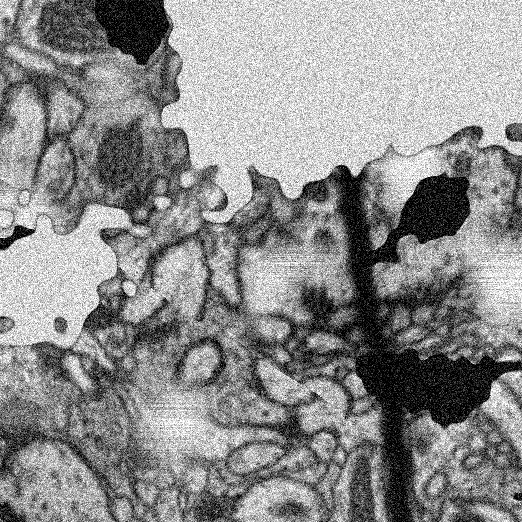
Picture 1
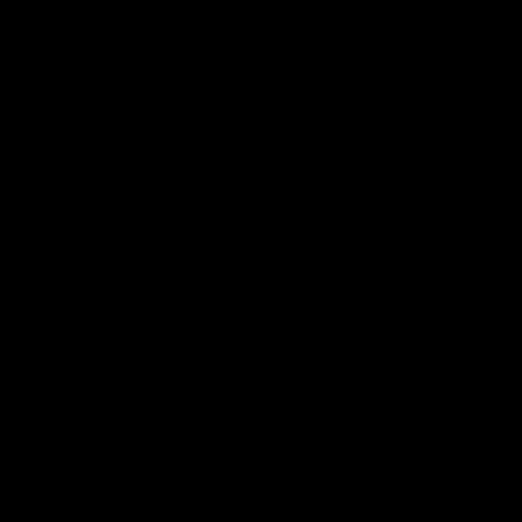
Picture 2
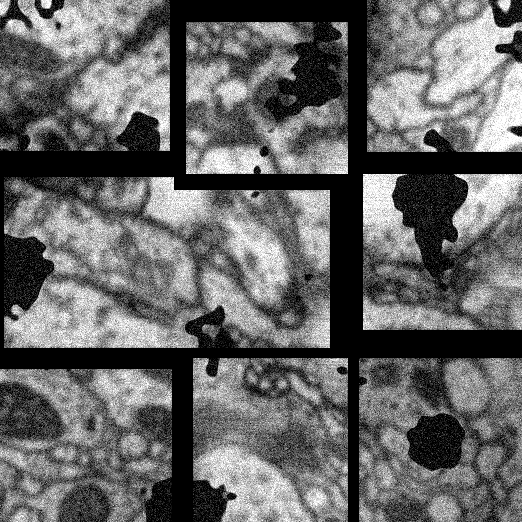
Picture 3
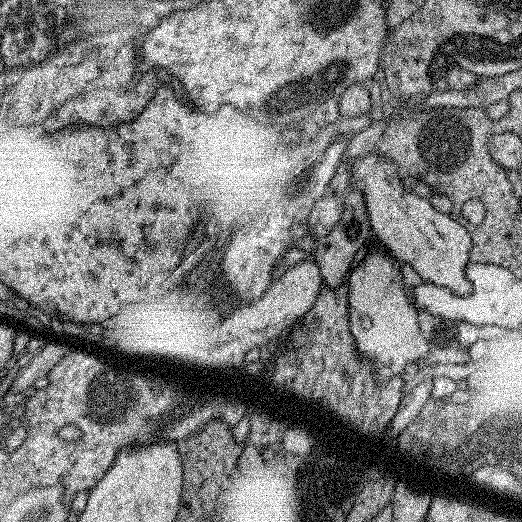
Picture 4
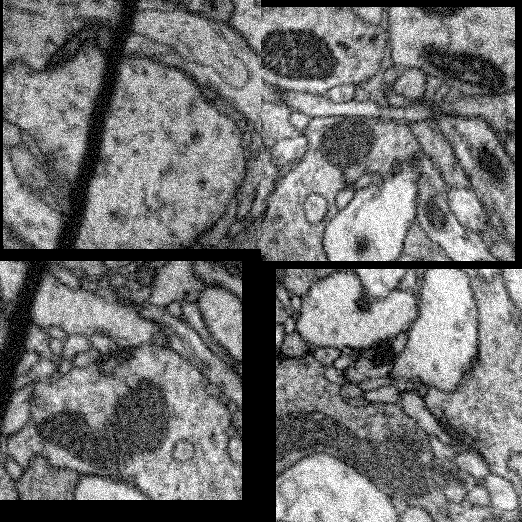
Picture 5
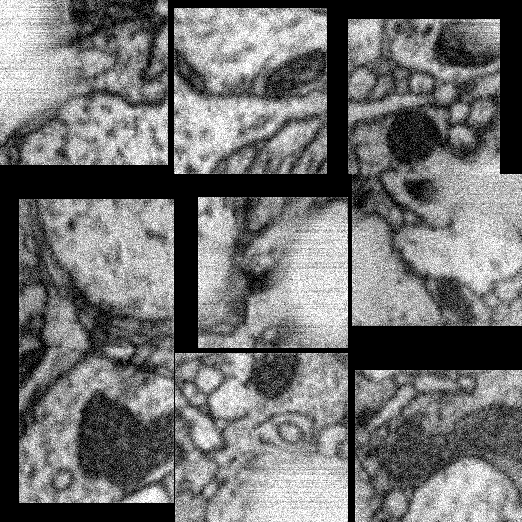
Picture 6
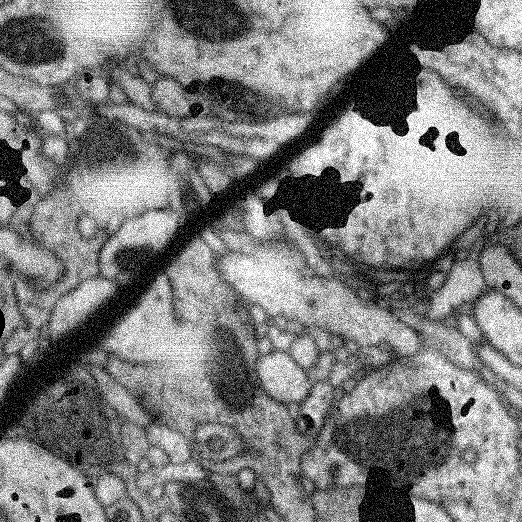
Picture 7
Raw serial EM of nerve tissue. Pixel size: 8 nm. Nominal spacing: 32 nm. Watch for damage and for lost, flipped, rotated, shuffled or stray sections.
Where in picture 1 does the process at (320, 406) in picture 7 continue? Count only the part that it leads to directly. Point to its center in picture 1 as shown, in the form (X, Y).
(323, 443)

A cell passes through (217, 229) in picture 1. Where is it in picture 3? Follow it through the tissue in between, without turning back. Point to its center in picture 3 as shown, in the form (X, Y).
(176, 259)

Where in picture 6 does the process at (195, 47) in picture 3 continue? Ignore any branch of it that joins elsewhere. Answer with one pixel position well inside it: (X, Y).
(185, 371)

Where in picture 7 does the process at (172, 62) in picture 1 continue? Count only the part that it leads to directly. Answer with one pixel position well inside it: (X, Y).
(167, 95)

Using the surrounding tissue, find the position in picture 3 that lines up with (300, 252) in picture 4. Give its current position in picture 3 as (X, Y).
(216, 259)

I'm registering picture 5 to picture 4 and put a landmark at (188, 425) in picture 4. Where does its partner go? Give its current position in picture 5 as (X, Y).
(67, 456)

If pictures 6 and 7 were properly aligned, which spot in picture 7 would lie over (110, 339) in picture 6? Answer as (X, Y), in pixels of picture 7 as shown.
(414, 294)

